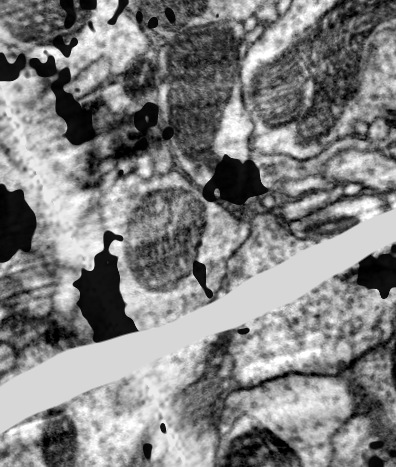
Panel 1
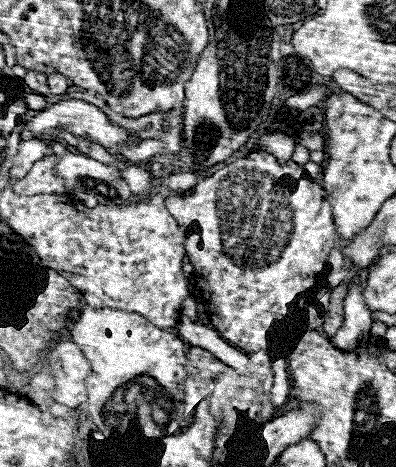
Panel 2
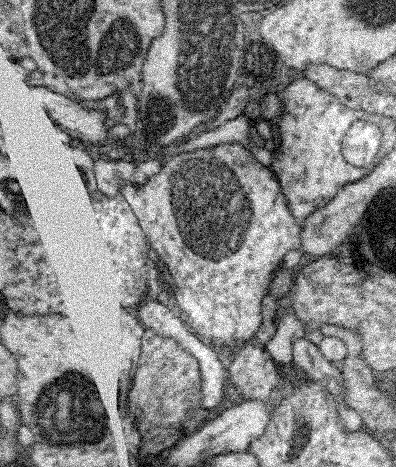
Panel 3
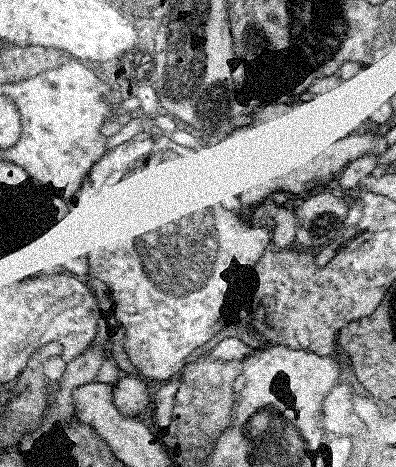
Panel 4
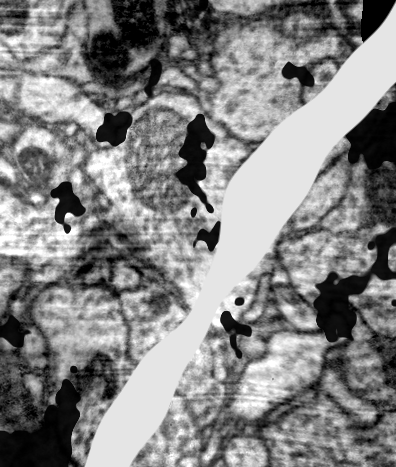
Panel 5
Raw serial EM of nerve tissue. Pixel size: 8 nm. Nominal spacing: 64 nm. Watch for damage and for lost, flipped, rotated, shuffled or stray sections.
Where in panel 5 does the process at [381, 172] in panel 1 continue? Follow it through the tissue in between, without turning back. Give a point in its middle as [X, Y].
[56, 100]

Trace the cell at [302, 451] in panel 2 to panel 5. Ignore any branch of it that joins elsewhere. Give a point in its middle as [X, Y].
[246, 455]

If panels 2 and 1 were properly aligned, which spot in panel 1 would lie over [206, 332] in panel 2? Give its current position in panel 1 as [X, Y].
[208, 382]

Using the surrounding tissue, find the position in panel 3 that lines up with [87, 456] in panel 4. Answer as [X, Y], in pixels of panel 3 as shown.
[293, 434]

